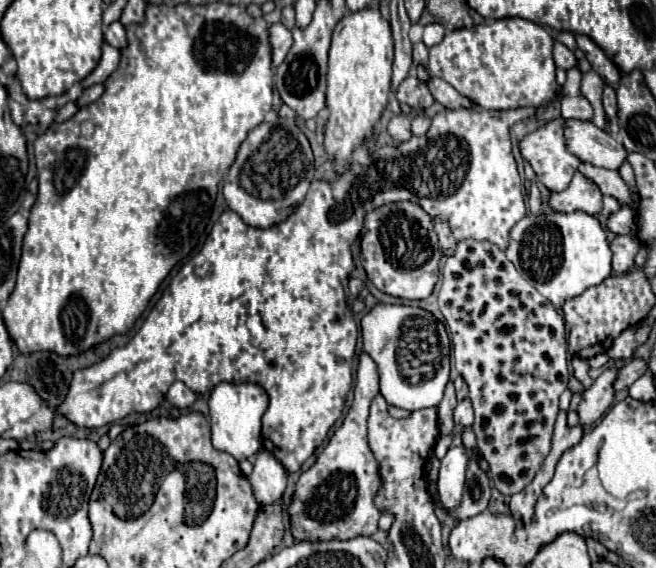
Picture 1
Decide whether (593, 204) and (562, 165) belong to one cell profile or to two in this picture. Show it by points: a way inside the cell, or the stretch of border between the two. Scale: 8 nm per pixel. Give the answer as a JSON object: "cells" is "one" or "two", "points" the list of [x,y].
{"cells":"two","points":[[551,191],[560,192],[566,190],[567,186],[569,186],[569,184],[571,183],[571,180],[573,179],[575,172],[578,171]]}

